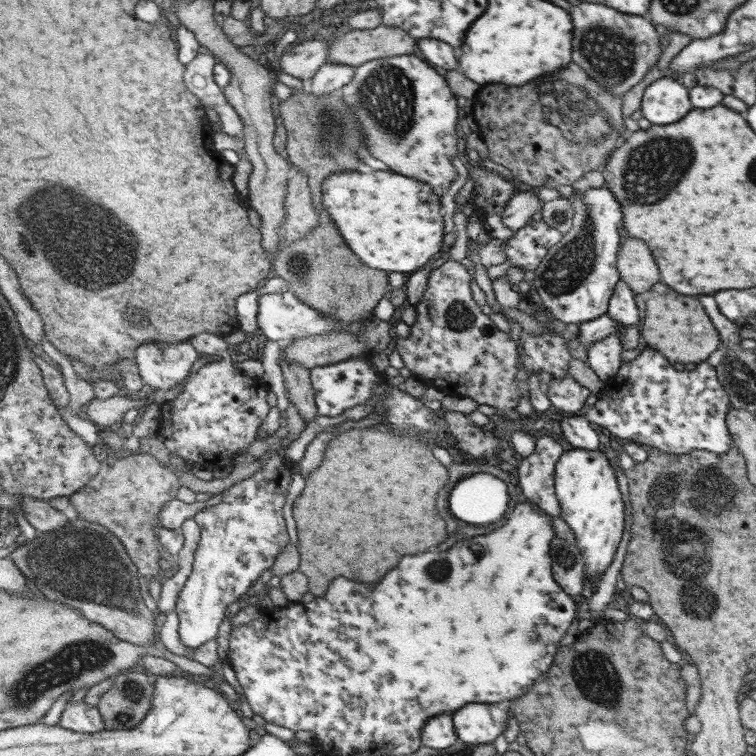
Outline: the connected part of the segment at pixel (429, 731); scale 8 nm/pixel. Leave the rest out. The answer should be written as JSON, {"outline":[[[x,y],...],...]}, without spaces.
{"outline":[[[450,714],[430,718],[422,734],[422,746],[439,750],[461,742],[453,717],[453,714]]]}

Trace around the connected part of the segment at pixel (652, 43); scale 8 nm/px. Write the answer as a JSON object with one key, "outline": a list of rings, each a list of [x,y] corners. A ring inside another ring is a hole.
{"outline":[[[582,2],[574,4],[570,8],[574,22],[576,22],[576,32],[574,32],[574,62],[586,68],[586,72],[598,81],[614,95],[622,95],[630,91],[630,88],[637,87],[649,74],[650,68],[660,60],[664,46],[660,45],[660,38],[654,25],[645,20],[642,16],[634,16],[619,12],[617,9],[608,8],[605,4],[594,4],[594,2]]]}

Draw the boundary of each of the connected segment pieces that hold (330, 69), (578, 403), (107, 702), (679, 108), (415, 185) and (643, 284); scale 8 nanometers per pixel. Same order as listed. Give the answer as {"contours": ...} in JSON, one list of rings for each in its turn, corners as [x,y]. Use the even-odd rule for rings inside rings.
{"contours":[[[[326,63],[312,80],[312,94],[318,98],[341,92],[356,78],[356,66]]],[[[572,375],[552,381],[545,392],[554,406],[575,415],[586,411],[586,400],[591,394],[590,390],[582,386]]],[[[142,668],[122,672],[116,686],[104,694],[99,704],[107,729],[138,728],[155,708],[154,696],[156,682],[151,673]]],[[[667,76],[645,89],[638,108],[653,125],[672,124],[692,110],[688,94],[681,81]]],[[[386,170],[370,174],[344,171],[326,179],[324,198],[326,210],[338,222],[348,244],[372,268],[409,275],[444,248],[446,220],[442,200],[432,184]]],[[[628,238],[617,252],[616,266],[622,279],[634,292],[648,292],[660,280],[658,268],[642,240]]]]}

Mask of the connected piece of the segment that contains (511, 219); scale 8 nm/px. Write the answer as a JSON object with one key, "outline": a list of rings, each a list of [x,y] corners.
{"outline":[[[529,189],[514,195],[502,216],[504,225],[511,231],[520,231],[533,221],[533,216],[538,210],[543,212],[546,202],[544,198],[540,198],[540,194]]]}

